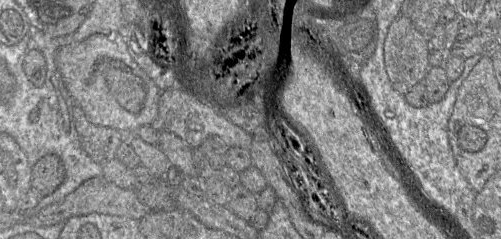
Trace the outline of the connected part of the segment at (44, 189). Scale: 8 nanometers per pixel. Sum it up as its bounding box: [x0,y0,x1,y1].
[31,154,65,198]

